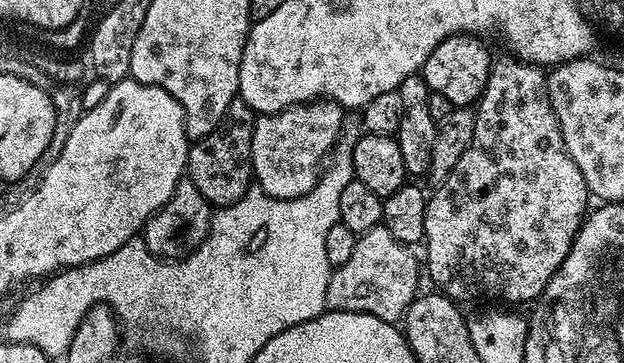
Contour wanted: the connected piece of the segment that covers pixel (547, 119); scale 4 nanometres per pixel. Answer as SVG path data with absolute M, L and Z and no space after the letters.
M506 55L500 59L492 60L489 79L483 88L483 95L477 102L475 115L475 126L473 127L473 139L469 147L465 147L465 155L457 159L457 167L449 171L445 180L434 186L435 194L432 192L427 199L427 210L425 211L425 235L422 244L427 245L427 261L425 257L425 273L431 276L431 281L436 290L443 296L451 298L456 303L463 301L475 301L479 296L500 297L503 301L531 301L534 297L542 298L544 289L549 283L550 277L558 273L562 261L569 255L571 244L578 235L583 220L589 213L589 194L585 175L577 171L577 163L567 153L563 142L563 136L557 123L557 115L551 110L547 102L545 92L545 73L532 67L529 61L520 61L514 56Z

